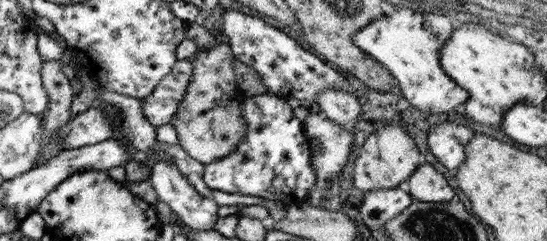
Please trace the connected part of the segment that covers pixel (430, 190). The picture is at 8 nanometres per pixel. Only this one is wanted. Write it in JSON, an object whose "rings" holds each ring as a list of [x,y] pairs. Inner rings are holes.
{"rings":[[[427,163],[416,167],[408,177],[406,184],[408,184],[407,193],[414,201],[435,203],[455,199],[444,176]]]}

